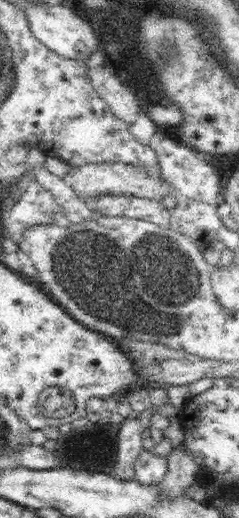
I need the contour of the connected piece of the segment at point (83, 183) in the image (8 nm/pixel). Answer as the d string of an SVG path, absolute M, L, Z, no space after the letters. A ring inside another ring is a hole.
M102 162L99 164L88 164L79 168L70 167L70 173L73 174L73 189L82 198L84 195L96 195L96 193L132 193L142 196L142 193L152 193L152 189L156 191L156 197L166 197L166 193L162 193L162 181L160 177L152 177L148 175L146 169L142 168L141 163L126 162Z

